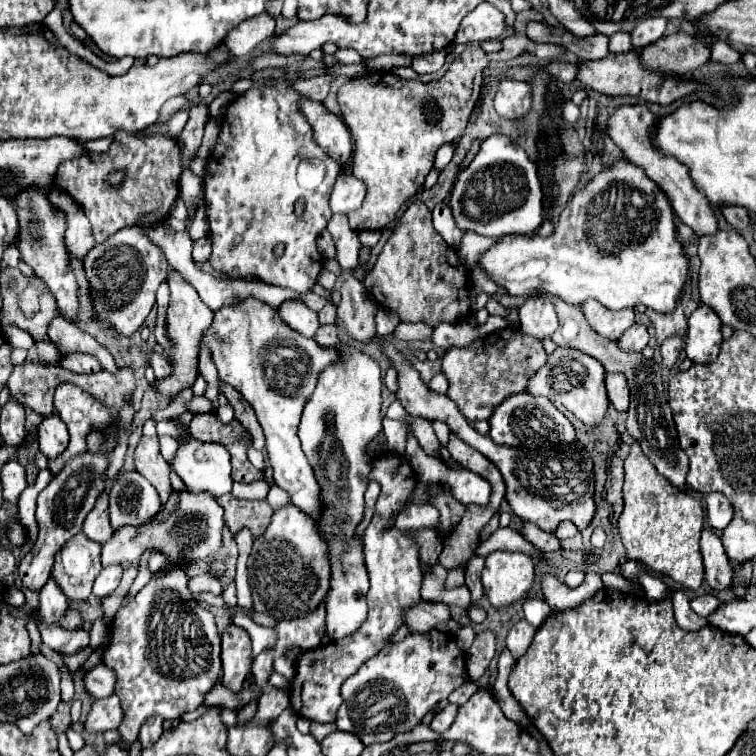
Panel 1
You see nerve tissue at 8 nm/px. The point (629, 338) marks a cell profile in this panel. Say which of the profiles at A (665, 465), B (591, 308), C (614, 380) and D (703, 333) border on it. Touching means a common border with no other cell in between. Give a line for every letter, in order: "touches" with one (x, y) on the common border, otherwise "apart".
A: touches (626, 349)
B: touches (625, 330)
C: apart
D: apart

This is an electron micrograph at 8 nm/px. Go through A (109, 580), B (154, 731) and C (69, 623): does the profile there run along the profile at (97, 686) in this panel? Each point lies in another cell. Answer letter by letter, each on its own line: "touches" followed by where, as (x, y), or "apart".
A: apart
B: apart
C: apart

